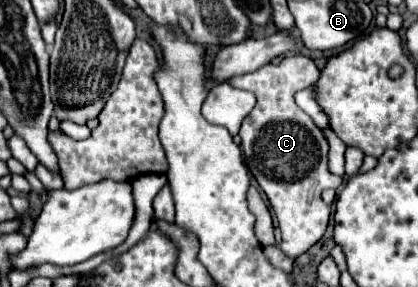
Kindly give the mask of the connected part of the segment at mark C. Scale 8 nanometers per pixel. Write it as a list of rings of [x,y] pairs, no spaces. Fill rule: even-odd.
[[[294,54],[228,80],[233,87],[256,96],[256,106],[240,128],[242,154],[276,212],[282,230],[280,248],[290,258],[298,258],[322,238],[328,226],[330,206],[322,202],[320,194],[328,186],[342,184],[342,178],[328,170],[328,142],[322,130],[294,102],[294,94],[312,86],[318,76],[320,70],[308,56]]]

